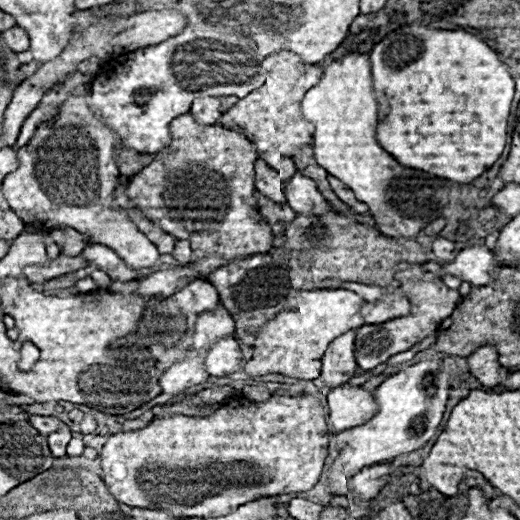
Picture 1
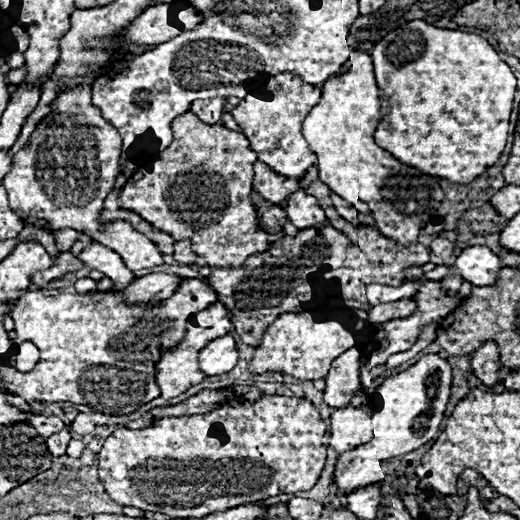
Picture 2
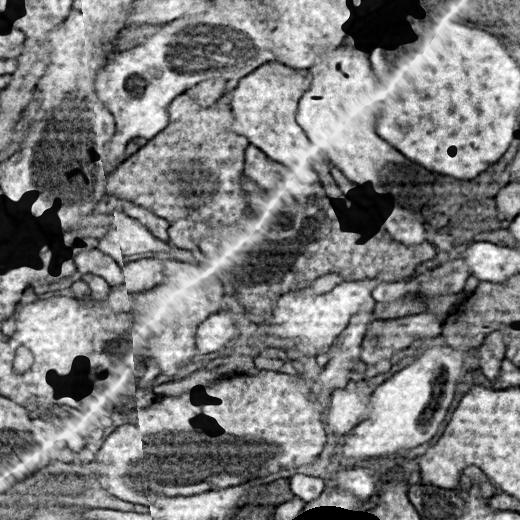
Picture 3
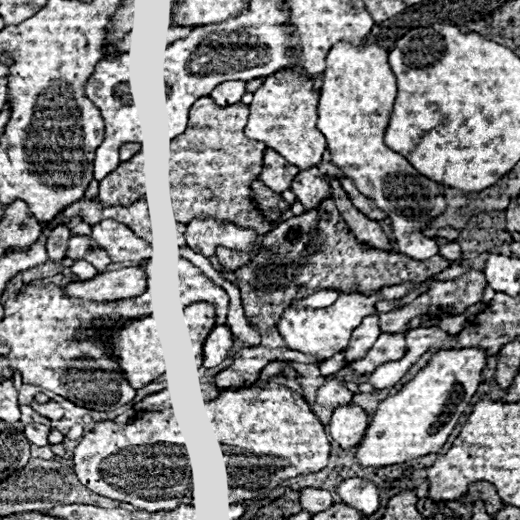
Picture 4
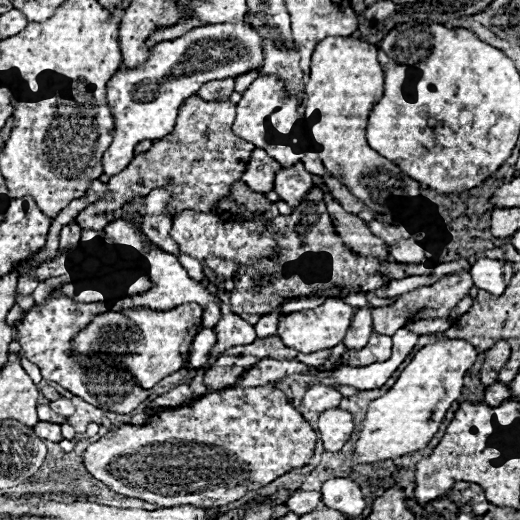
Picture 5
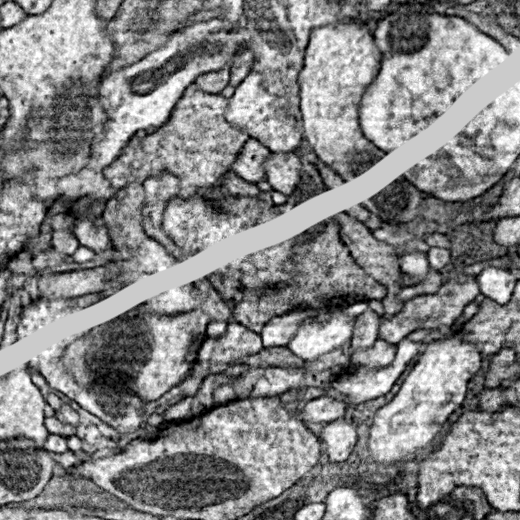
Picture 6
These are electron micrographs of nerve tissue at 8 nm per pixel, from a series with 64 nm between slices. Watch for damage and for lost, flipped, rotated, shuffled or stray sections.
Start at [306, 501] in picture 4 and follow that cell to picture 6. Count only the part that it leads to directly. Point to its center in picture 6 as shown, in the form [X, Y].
[310, 517]

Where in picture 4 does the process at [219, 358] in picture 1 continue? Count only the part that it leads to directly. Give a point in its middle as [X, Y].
[221, 343]

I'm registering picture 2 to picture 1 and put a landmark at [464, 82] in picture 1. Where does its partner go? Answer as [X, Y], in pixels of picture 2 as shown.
[464, 81]

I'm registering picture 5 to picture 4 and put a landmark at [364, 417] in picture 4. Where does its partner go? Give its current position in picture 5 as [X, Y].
[355, 418]

